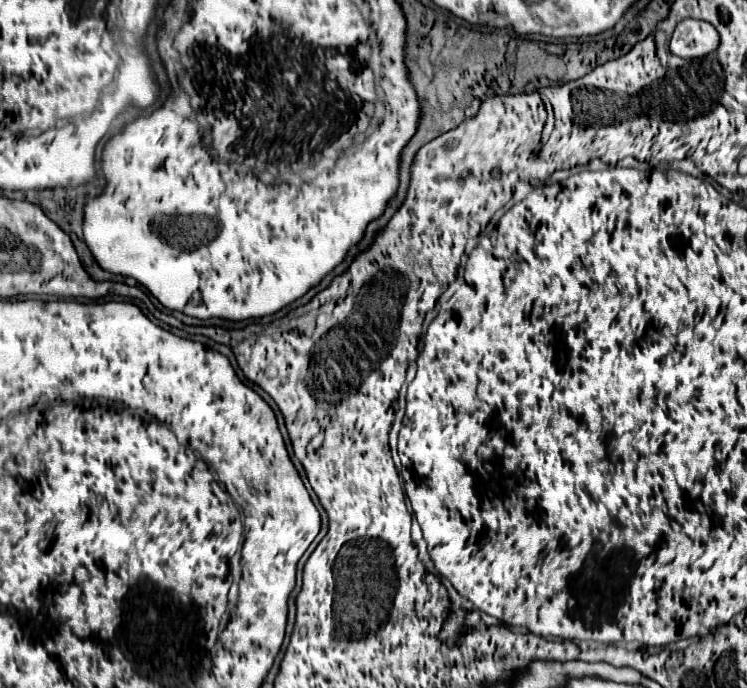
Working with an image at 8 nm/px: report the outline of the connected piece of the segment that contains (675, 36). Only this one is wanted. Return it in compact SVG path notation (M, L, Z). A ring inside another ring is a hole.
M681 20L669 40L669 52L679 58L701 58L715 50L719 42L715 28L705 20Z

